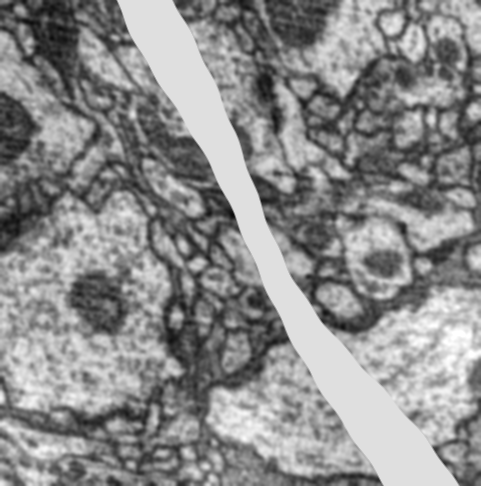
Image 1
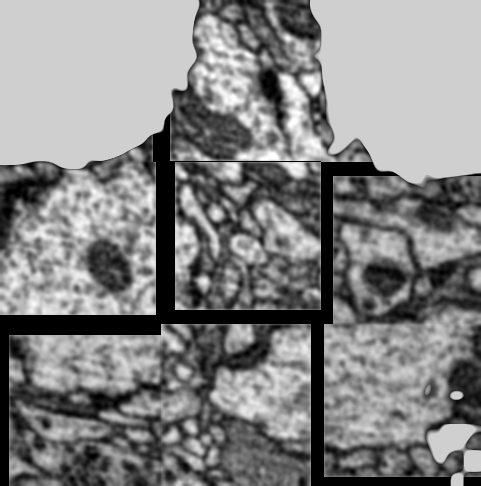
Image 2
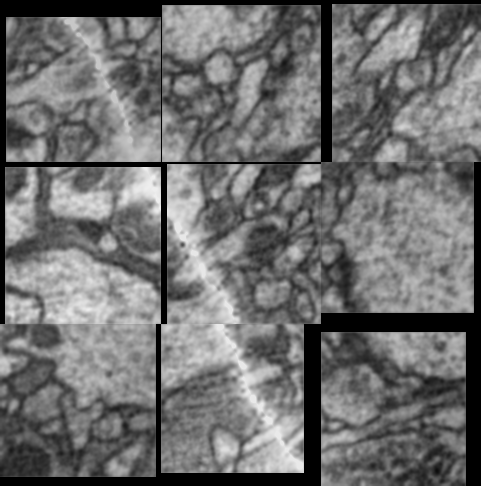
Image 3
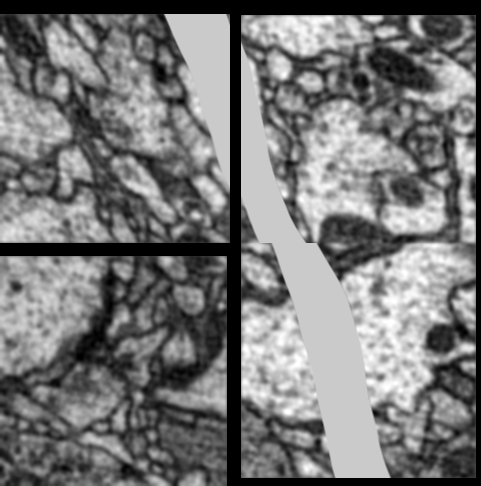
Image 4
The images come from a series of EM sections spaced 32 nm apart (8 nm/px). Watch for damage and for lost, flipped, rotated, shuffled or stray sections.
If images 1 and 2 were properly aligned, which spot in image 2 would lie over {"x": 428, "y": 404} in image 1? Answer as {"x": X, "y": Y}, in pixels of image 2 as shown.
{"x": 402, "y": 405}

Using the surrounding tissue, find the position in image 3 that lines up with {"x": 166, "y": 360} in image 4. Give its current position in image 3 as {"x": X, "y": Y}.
{"x": 271, "y": 339}

